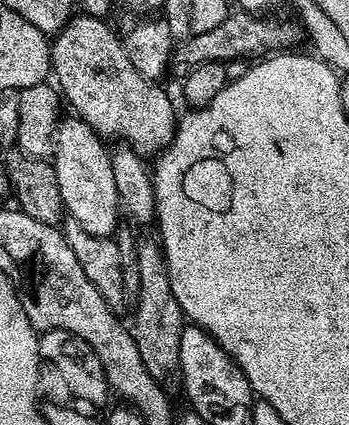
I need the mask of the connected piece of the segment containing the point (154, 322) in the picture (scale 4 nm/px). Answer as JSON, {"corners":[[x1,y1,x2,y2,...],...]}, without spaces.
{"corners":[[142,241,137,247,137,263,139,264,139,296,135,299,137,306,133,310,131,333,139,348,139,356,143,356,143,364,154,372,160,370,180,371,179,340,183,336,187,319,179,308,179,300,175,300,175,292,171,292,171,280,165,271,165,255,156,241]]}

